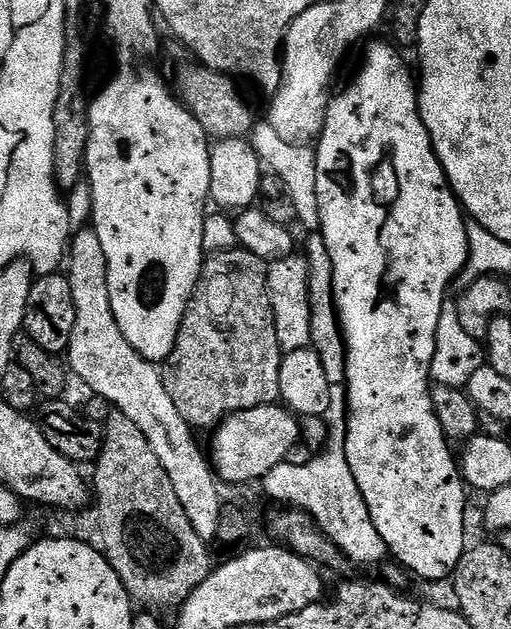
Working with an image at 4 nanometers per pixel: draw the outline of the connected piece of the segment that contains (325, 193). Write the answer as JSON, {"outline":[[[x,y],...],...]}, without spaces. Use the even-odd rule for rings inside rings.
{"outline":[[[373,43],[365,51],[365,56],[361,59],[361,68],[357,71],[357,76],[353,79],[353,84],[346,89],[342,95],[334,94],[331,102],[325,113],[325,124],[321,127],[321,134],[315,143],[316,164],[317,164],[317,180],[315,181],[315,189],[318,193],[319,217],[321,218],[321,226],[319,234],[321,240],[325,243],[327,253],[331,257],[331,265],[333,266],[333,306],[337,308],[337,317],[339,320],[339,330],[345,340],[345,381],[343,390],[345,390],[345,399],[349,402],[349,412],[343,416],[345,425],[345,456],[347,457],[347,465],[351,465],[351,477],[355,477],[355,485],[359,485],[359,493],[363,493],[363,501],[367,501],[367,513],[371,513],[371,521],[375,521],[375,529],[379,529],[379,537],[383,537],[385,542],[385,550],[390,556],[393,555],[398,564],[406,572],[418,575],[421,579],[445,579],[448,580],[453,575],[457,562],[460,561],[461,555],[467,550],[467,542],[465,543],[465,491],[467,492],[467,484],[461,477],[461,469],[458,460],[455,458],[455,451],[451,446],[450,440],[447,438],[444,429],[439,425],[437,414],[433,408],[433,402],[429,396],[431,390],[430,371],[432,369],[432,357],[435,355],[436,347],[436,330],[439,329],[439,323],[443,318],[441,310],[445,307],[445,294],[449,291],[449,282],[452,279],[456,280],[461,272],[465,269],[465,262],[469,256],[469,242],[467,241],[467,233],[465,225],[467,222],[466,216],[463,214],[463,208],[456,195],[453,194],[453,188],[450,187],[448,179],[445,178],[445,171],[441,167],[441,162],[437,159],[437,155],[433,152],[433,142],[427,133],[427,129],[421,120],[421,114],[417,112],[417,90],[415,88],[415,79],[409,76],[409,71],[405,68],[403,60],[397,56],[399,53],[396,46],[385,43]]]}

